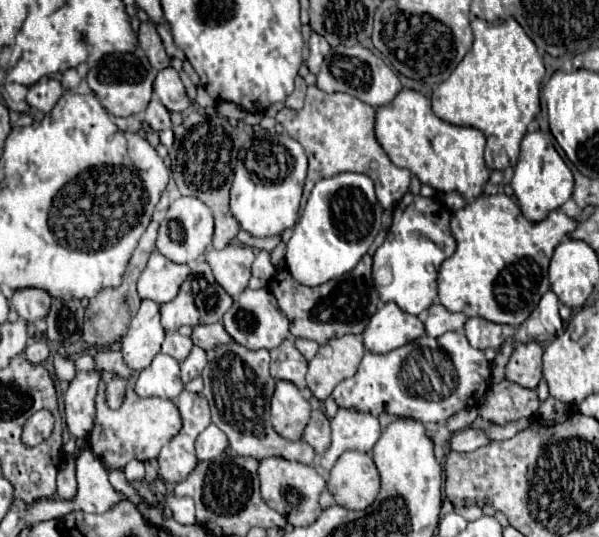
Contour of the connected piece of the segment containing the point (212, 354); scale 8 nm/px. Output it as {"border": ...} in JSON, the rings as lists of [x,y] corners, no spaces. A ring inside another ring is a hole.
{"border":[[[226,344],[208,350],[208,364],[202,372],[204,396],[210,402],[212,424],[226,432],[230,448],[238,456],[252,456],[256,460],[268,456],[282,456],[306,466],[312,466],[316,452],[304,442],[290,442],[274,432],[270,424],[270,398],[274,392],[274,380],[268,372],[270,354],[268,350],[248,350],[240,344]]]}

